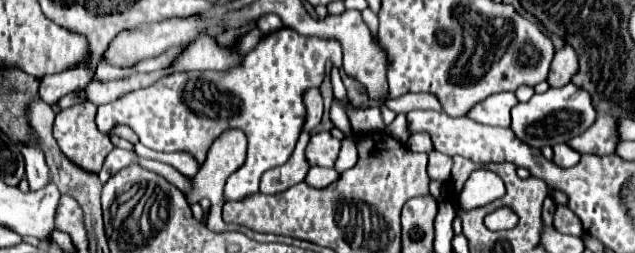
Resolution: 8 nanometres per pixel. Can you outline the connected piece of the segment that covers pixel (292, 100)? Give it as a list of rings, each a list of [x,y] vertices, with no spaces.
[[[281,28],[267,34],[245,56],[243,68],[229,68],[229,72],[175,72],[149,88],[99,106],[97,128],[107,134],[117,124],[125,124],[147,148],[157,152],[187,152],[197,160],[199,168],[211,144],[227,128],[237,128],[249,142],[247,160],[229,176],[225,196],[227,200],[243,200],[259,190],[259,178],[265,170],[289,160],[305,124],[303,94],[309,88],[321,86],[321,64],[331,62],[335,68],[341,68],[341,56],[337,40],[309,38],[293,28]]]

